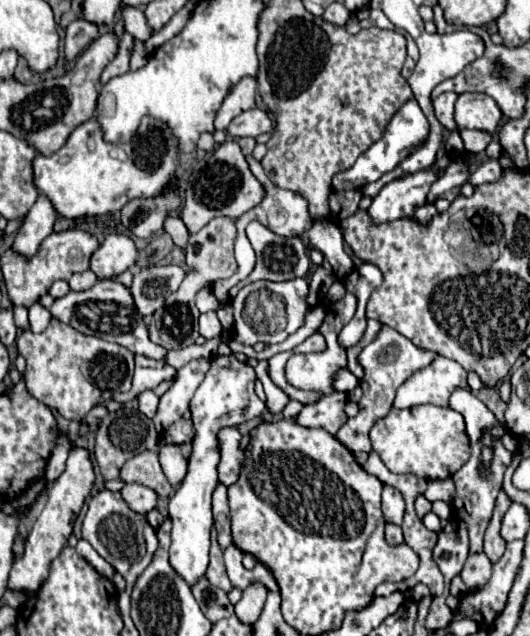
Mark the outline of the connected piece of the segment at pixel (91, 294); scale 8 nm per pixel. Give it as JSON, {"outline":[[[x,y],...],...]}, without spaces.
{"outline":[[[98,280],[86,292],[68,292],[64,298],[54,300],[50,312],[54,318],[58,318],[64,324],[70,324],[78,332],[122,344],[132,354],[142,354],[154,360],[162,360],[166,356],[166,350],[148,338],[148,328],[134,306],[134,298],[130,290],[116,280]]]}

